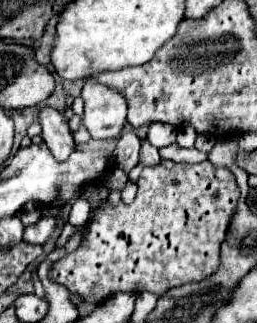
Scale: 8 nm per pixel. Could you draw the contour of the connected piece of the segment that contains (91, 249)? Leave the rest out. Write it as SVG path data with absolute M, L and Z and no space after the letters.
M211 161L189 165L187 169L183 169L183 163L175 163L171 169L163 165L145 167L137 179L137 187L137 197L129 205L123 201L117 205L105 201L95 207L81 245L73 253L63 255L51 267L49 279L53 283L67 287L69 293L79 295L85 303L97 305L119 291L131 291L135 295L153 291L163 295L173 287L191 281L203 281L205 277L213 275L213 271L219 267L221 241L225 239L239 199L239 187L231 169L217 167Z

